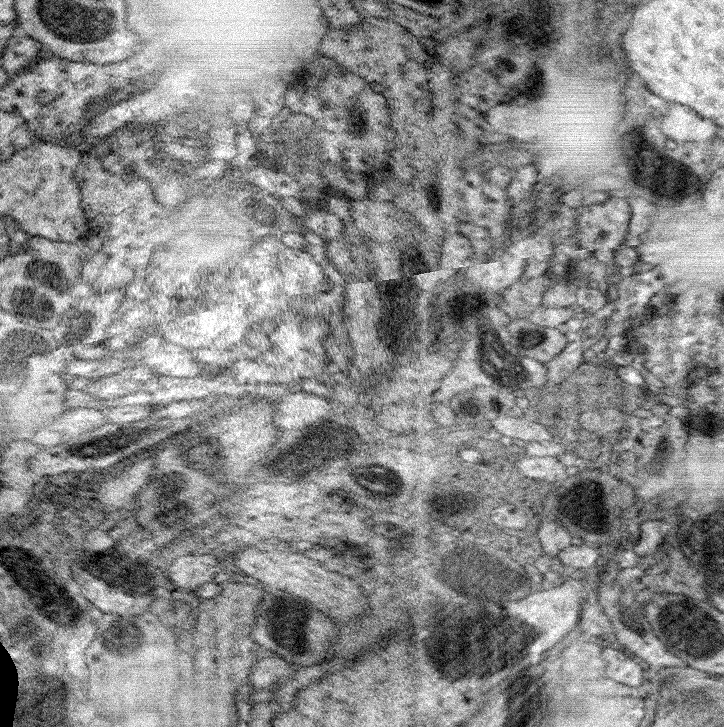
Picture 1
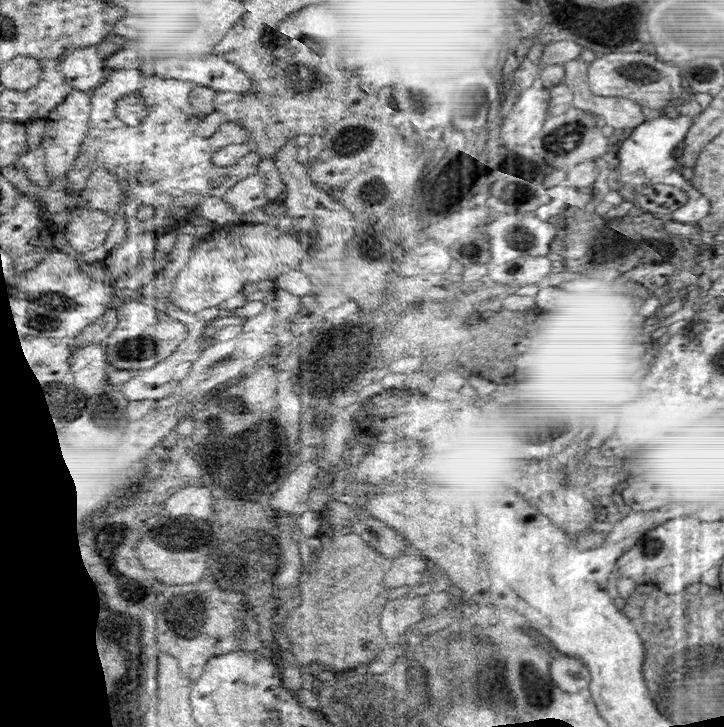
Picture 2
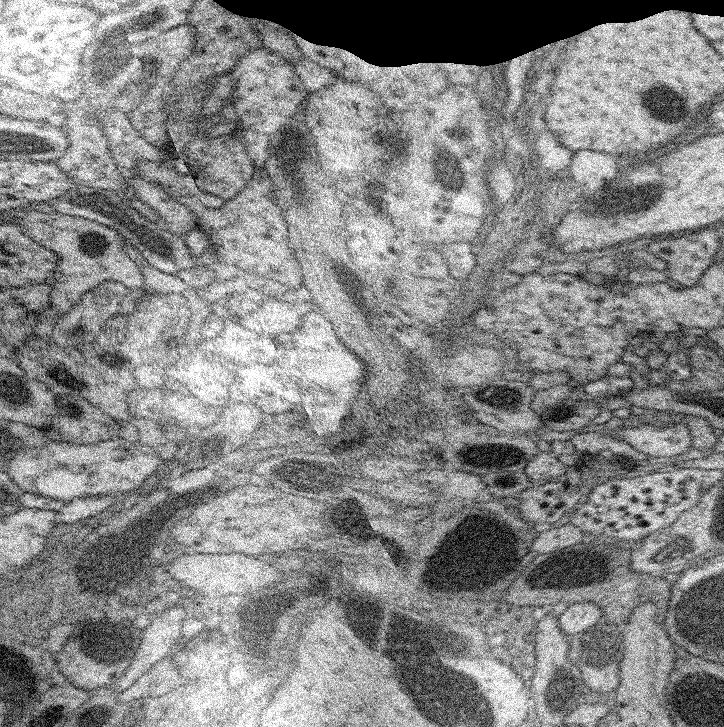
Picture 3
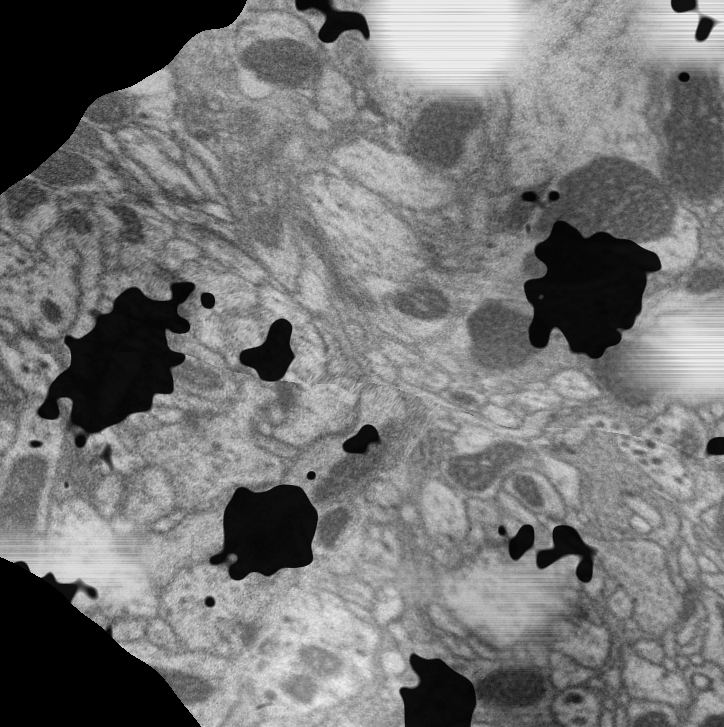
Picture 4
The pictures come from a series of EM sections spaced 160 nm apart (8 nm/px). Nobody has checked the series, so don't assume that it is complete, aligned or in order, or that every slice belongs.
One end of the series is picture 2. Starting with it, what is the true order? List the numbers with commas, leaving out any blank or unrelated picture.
2, 1, 4, 3

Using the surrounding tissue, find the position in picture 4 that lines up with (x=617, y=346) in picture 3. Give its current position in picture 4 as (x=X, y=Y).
(x=560, y=585)

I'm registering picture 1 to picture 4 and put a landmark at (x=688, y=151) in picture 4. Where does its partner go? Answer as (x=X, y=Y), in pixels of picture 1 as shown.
(x=506, y=725)

